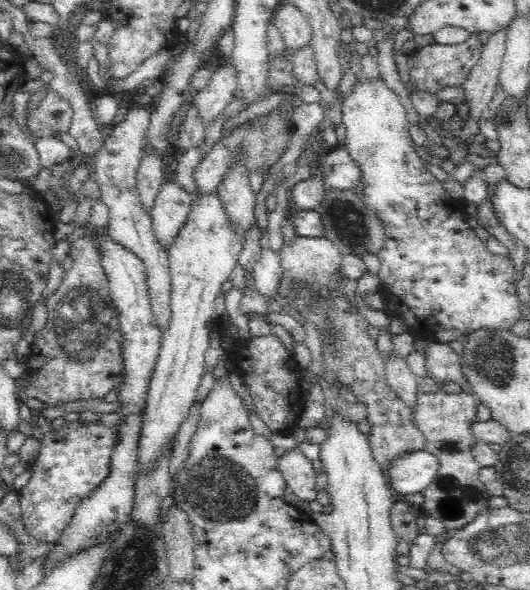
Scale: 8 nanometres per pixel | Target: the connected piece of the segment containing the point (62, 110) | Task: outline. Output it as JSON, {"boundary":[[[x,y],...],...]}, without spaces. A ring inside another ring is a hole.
{"boundary":[[[48,88],[43,100],[28,112],[29,134],[35,139],[55,132],[68,132],[72,114],[67,99]]]}

